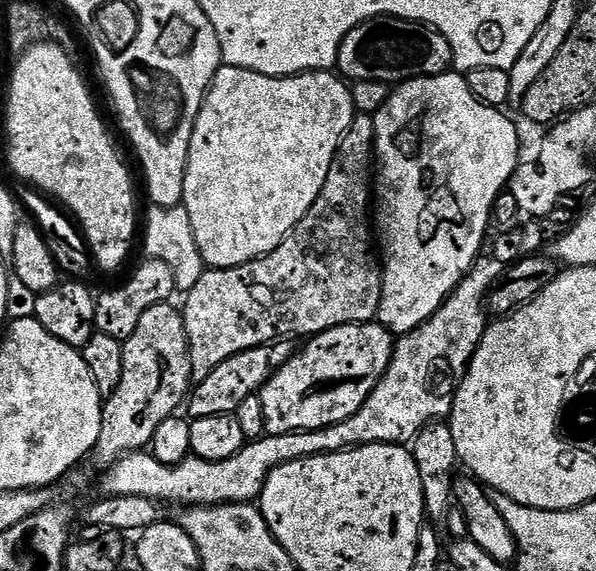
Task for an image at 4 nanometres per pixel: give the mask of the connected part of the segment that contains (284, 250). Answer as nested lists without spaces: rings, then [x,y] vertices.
[[[357,113],[356,117],[352,119],[350,128],[340,138],[340,147],[336,149],[336,155],[330,164],[330,172],[326,176],[326,184],[322,188],[318,200],[314,200],[310,212],[288,233],[286,240],[282,244],[278,244],[278,248],[274,252],[267,254],[265,258],[255,258],[252,262],[247,262],[234,268],[226,268],[225,270],[205,269],[204,275],[198,280],[198,284],[194,284],[194,288],[187,291],[185,298],[188,299],[185,300],[184,306],[182,305],[182,313],[186,326],[186,336],[188,337],[188,351],[190,352],[193,383],[206,380],[206,376],[210,376],[210,372],[214,372],[214,368],[218,368],[218,364],[230,360],[230,356],[238,356],[238,352],[246,352],[250,348],[267,346],[277,340],[284,340],[292,336],[288,334],[304,334],[303,336],[321,334],[330,328],[351,326],[358,322],[370,322],[379,315],[384,275],[381,263],[378,261],[377,251],[376,254],[372,251],[372,234],[374,238],[374,230],[373,227],[372,230],[368,227],[368,218],[370,222],[370,187],[374,182],[375,145],[376,137],[374,136],[372,115]]]

